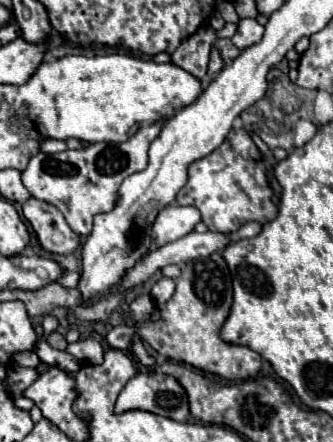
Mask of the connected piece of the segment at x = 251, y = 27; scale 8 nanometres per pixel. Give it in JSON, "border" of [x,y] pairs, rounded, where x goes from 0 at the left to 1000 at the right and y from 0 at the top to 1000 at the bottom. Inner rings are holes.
{"border":[[[724,43],[718,66],[712,66],[712,75],[700,79],[694,93],[712,111],[730,115],[730,111],[778,97],[784,84],[790,84],[790,61],[766,43]]]}

